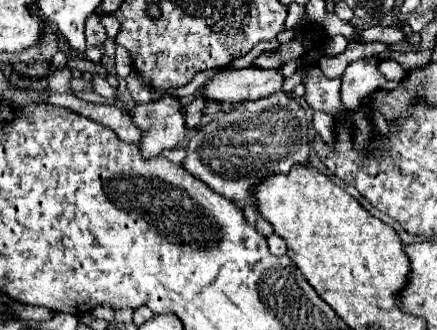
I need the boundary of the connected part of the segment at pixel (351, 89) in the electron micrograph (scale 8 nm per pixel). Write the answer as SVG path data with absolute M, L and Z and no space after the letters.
M362 58L352 62L344 76L342 76L342 88L340 88L340 96L342 96L342 104L346 110L358 110L360 100L368 94L372 94L374 90L384 86L384 78L378 72L378 62L380 58Z

